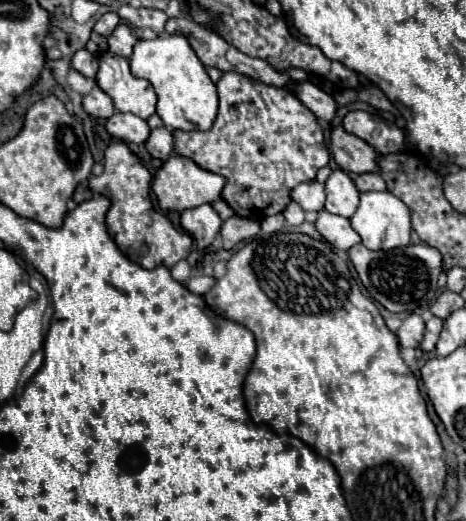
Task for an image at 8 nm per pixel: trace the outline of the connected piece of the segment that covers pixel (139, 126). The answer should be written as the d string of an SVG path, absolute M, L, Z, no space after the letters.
M115 112L109 120L107 120L107 132L123 142L129 144L145 144L151 128L147 124L147 120L135 116L135 114L123 114L123 112Z

